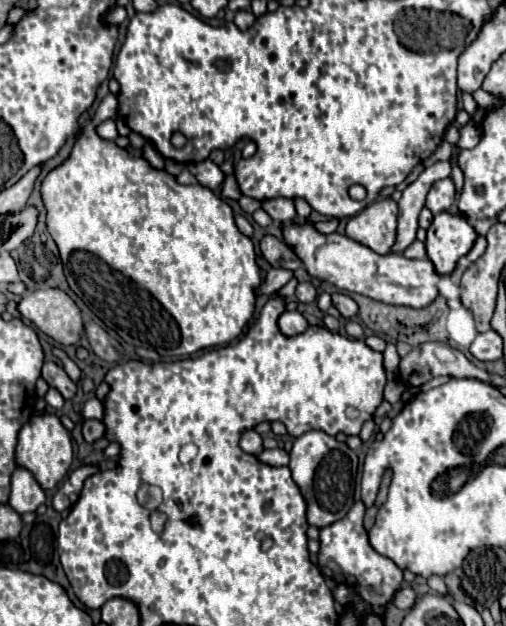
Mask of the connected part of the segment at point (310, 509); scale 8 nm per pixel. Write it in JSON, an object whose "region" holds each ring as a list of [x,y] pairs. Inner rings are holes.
{"region":[[[312,430],[296,438],[296,442],[284,442],[284,449],[290,452],[290,472],[292,480],[298,484],[306,500],[306,520],[310,526],[326,528],[336,520],[342,520],[352,506],[354,480],[358,470],[358,456],[344,442],[336,442],[332,436],[320,430]],[[292,449],[292,450],[291,450]]]}

